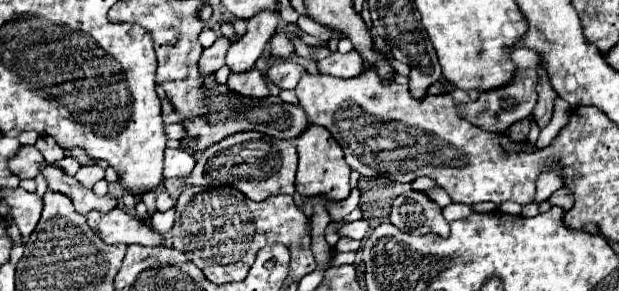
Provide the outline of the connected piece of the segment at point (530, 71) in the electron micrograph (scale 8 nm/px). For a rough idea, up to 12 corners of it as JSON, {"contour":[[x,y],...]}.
{"contour":[[516,48],[516,80],[502,90],[450,96],[460,116],[504,134],[536,106],[536,50]]}

